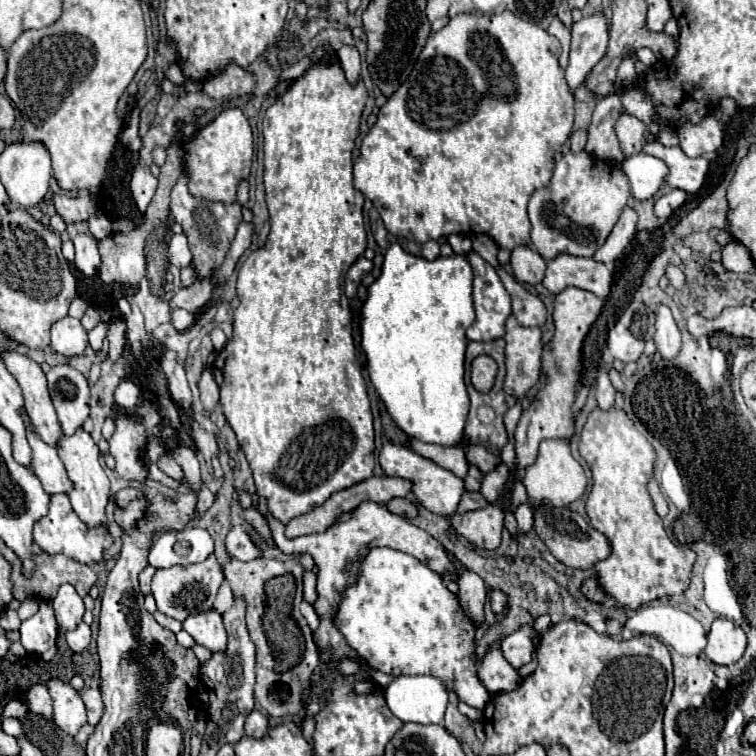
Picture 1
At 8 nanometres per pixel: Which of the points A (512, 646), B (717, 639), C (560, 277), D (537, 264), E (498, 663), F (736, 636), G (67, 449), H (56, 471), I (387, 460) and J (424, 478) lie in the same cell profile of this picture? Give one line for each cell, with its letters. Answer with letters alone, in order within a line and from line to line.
A
B F
C
D
E
G
H
I J

